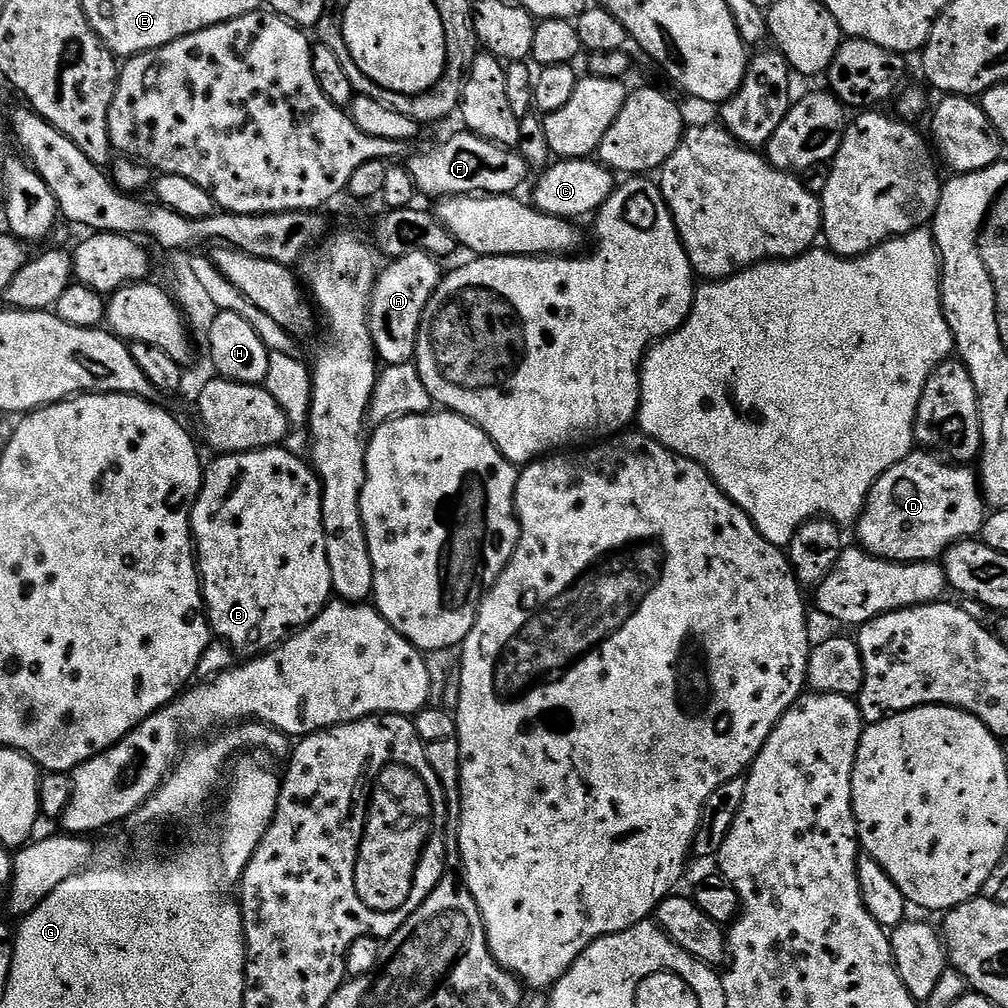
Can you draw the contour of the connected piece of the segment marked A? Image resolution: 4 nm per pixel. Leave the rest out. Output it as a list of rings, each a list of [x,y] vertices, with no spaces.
[[[409,250],[405,256],[397,256],[391,261],[389,268],[381,267],[376,277],[376,285],[372,287],[372,300],[368,306],[368,329],[372,335],[373,349],[385,365],[407,364],[415,357],[416,339],[418,338],[418,326],[422,314],[428,305],[428,299],[434,294],[434,290],[440,284],[442,269],[437,261],[427,252]]]

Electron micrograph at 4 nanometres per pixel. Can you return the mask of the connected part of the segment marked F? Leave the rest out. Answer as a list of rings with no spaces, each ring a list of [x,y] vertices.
[[[460,130],[457,136],[449,138],[445,144],[440,144],[437,148],[432,148],[429,152],[413,155],[407,161],[407,170],[412,176],[412,181],[416,183],[417,193],[435,198],[446,196],[507,196],[509,194],[519,193],[519,188],[523,186],[524,179],[530,175],[528,163],[520,156],[519,151],[511,148],[503,148],[501,144],[495,144],[489,140],[483,140],[473,132]]]

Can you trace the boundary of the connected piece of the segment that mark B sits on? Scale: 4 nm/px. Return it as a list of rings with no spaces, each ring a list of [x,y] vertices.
[[[277,446],[274,448],[259,448],[253,452],[234,452],[231,454],[220,454],[215,457],[216,461],[212,465],[207,465],[204,468],[204,482],[200,485],[200,493],[196,499],[196,505],[192,508],[192,539],[194,541],[194,551],[196,553],[196,562],[200,569],[200,586],[204,594],[204,610],[208,618],[208,625],[212,627],[213,633],[217,637],[220,636],[225,645],[231,648],[233,653],[240,658],[255,658],[281,644],[288,639],[289,636],[294,632],[300,631],[306,625],[311,622],[311,620],[316,617],[316,615],[322,611],[333,599],[334,593],[332,591],[332,579],[330,578],[330,562],[326,558],[326,538],[324,537],[324,527],[322,526],[322,502],[320,501],[320,477],[316,475],[315,471],[307,463],[304,464],[295,456],[292,452],[287,452],[287,447]]]

